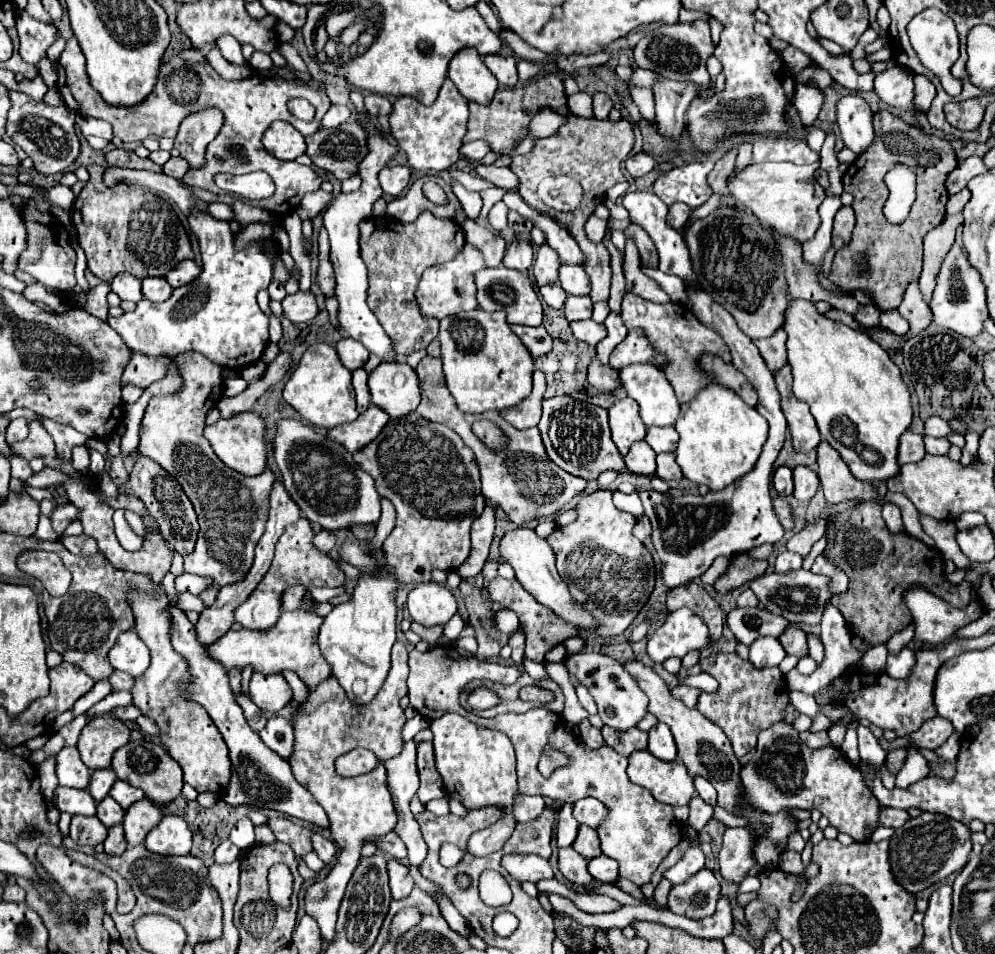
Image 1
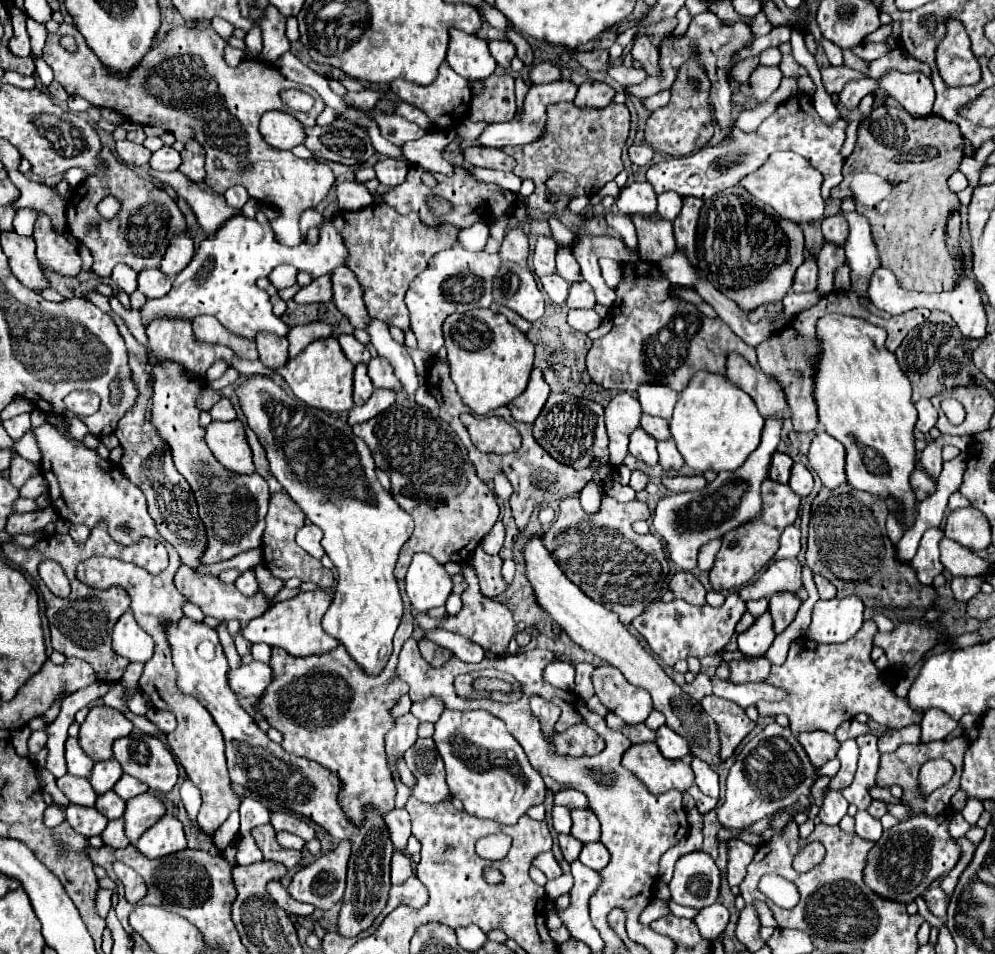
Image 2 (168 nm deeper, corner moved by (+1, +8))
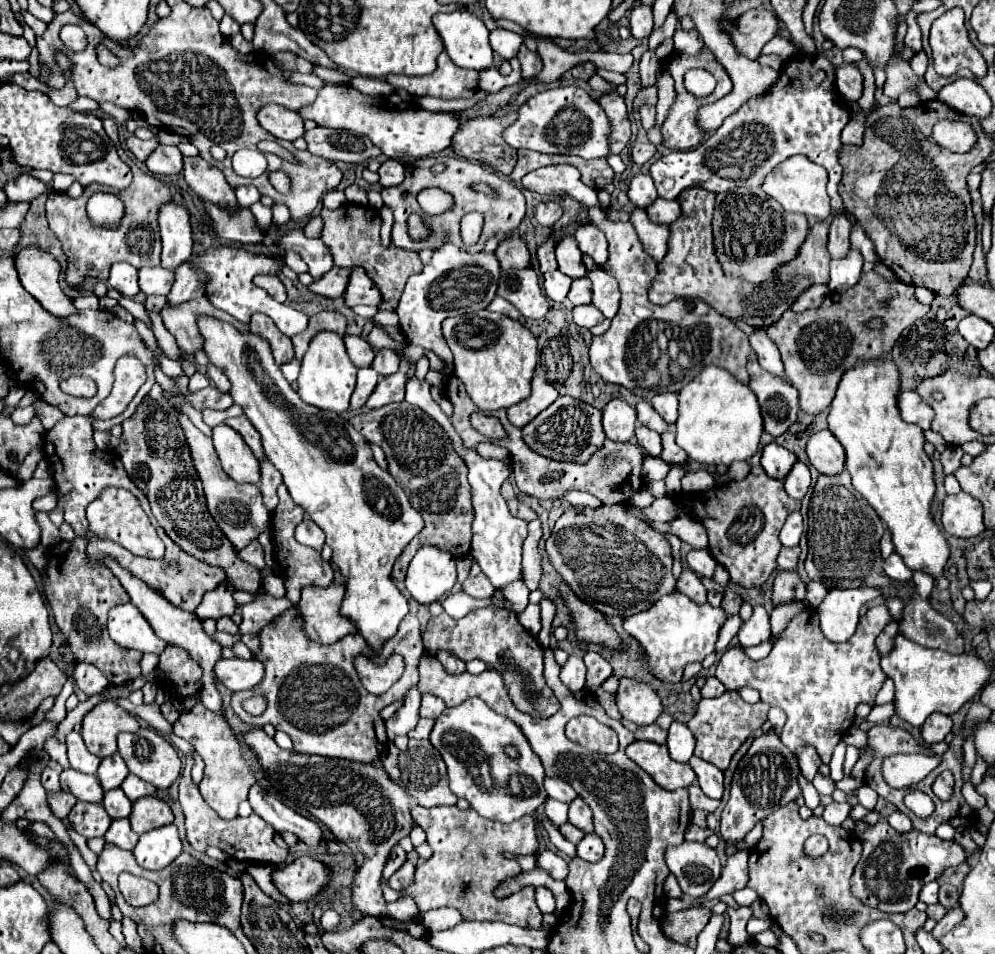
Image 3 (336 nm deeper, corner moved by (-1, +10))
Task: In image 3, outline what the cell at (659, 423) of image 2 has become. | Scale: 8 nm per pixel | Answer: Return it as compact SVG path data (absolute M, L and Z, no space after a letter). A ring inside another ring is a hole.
M641 401L641 403L635 405L635 409L637 409L637 421L639 421L641 425L645 425L645 427L657 431L657 433L663 433L663 431L669 429L669 427L665 425L665 421L661 419L661 415L657 415L657 411L653 409L651 403Z

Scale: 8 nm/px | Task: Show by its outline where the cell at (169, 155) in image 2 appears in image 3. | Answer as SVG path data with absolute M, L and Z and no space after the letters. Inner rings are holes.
M159 145L147 157L145 165L155 175L177 175L183 169L183 155L173 145Z

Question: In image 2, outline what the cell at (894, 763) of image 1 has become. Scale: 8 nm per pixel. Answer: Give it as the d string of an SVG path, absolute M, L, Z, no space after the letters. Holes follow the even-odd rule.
M959 735L959 737L951 737L951 739L941 739L941 741L931 741L931 743L917 743L917 745L901 745L897 751L893 753L883 753L881 755L881 765L879 765L879 787L891 787L891 785L901 785L903 787L903 797L901 801L905 805L911 807L911 815L913 813L927 813L931 817L943 813L945 809L949 809L949 801L951 797L955 795L955 791L959 789L959 777L961 777L961 765L963 765L963 753L965 753L965 747L967 747L969 739L965 735ZM929 759L949 759L955 767L955 775L953 779L935 789L931 795L923 795L921 787L919 787L919 769L925 761Z

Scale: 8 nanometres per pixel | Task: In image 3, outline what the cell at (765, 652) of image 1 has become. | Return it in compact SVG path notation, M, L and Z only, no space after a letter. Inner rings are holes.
M755 605L753 607L753 615L743 621L741 629L737 631L737 637L739 637L739 643L743 647L751 647L751 645L759 645L763 641L769 641L769 635L771 635L771 625L769 625L769 613L761 607L761 605Z

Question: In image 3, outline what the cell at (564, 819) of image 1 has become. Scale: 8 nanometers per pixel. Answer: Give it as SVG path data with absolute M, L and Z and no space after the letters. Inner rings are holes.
M547 799L545 801L545 815L549 817L549 821L555 825L555 827L561 827L561 823L567 823L567 803L561 803L557 799Z

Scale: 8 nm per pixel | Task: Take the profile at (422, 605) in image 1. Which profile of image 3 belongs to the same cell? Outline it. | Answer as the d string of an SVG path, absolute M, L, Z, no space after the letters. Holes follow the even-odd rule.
M423 545L407 571L405 587L423 605L443 599L457 581L455 557L435 545Z

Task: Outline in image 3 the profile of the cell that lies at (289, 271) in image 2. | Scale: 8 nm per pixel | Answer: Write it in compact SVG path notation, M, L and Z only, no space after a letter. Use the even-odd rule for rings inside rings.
M295 251L285 253L285 263L287 263L295 273L305 273L305 271L307 271L307 265L301 261L301 255L295 253Z

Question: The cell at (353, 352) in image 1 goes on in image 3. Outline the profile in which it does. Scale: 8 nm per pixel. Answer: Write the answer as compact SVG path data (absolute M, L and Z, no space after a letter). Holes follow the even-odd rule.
M345 335L345 345L347 345L349 359L353 361L355 367L371 367L371 361L373 361L375 353L373 353L371 345L363 337Z

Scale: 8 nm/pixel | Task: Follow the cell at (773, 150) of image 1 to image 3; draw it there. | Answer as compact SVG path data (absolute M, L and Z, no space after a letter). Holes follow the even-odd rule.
M795 53L795 57L791 57L785 63L785 69L781 69L777 81L773 83L773 87L759 95L753 97L749 101L745 101L733 115L729 115L723 125L715 131L715 135L707 137L703 143L699 143L697 149L691 151L671 151L669 155L663 155L661 159L657 159L651 165L651 177L655 181L655 187L659 191L659 197L663 199L675 199L683 189L687 187L705 187L713 193L725 193L731 191L735 187L761 187L765 177L787 157L791 155L805 155L809 157L813 163L821 165L827 169L829 179L833 183L829 183L829 197L831 197L831 207L839 213L843 213L849 223L851 223L851 249L857 249L865 261L877 263L877 253L873 247L873 241L867 237L867 233L863 231L863 227L859 225L859 221L845 209L843 199L839 195L839 181L841 181L841 165L837 161L837 149L841 145L839 135L843 131L843 127L849 123L851 113L843 107L845 99L835 91L835 65L825 57L825 55L803 55L803 53Z

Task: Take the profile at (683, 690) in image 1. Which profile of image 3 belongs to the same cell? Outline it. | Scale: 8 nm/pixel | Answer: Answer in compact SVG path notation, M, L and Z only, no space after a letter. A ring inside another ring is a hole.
M707 677L707 683L705 683L705 687L701 689L701 695L703 697L719 697L719 695L723 695L727 689L725 689L725 685L717 679L717 677Z

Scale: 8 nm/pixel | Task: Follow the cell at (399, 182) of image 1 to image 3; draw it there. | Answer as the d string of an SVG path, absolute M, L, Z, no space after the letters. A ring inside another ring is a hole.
M387 159L387 161L383 161L379 175L381 175L381 179L379 179L381 187L393 187L393 185L399 185L403 181L405 167L403 167L403 163L399 163L395 159Z

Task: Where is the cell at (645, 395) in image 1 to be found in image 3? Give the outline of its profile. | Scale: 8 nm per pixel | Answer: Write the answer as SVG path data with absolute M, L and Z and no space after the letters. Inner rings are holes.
M663 393L657 395L651 405L657 409L657 413L663 417L667 425L673 425L677 421L677 395L675 393Z

